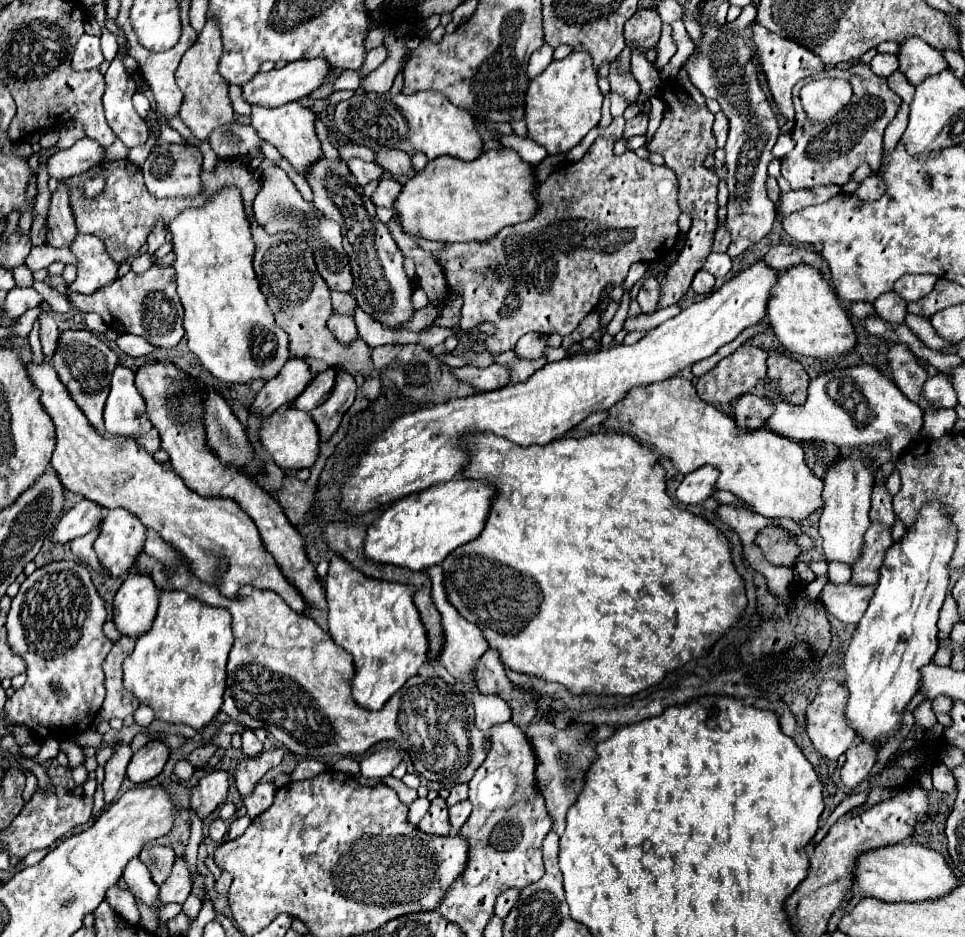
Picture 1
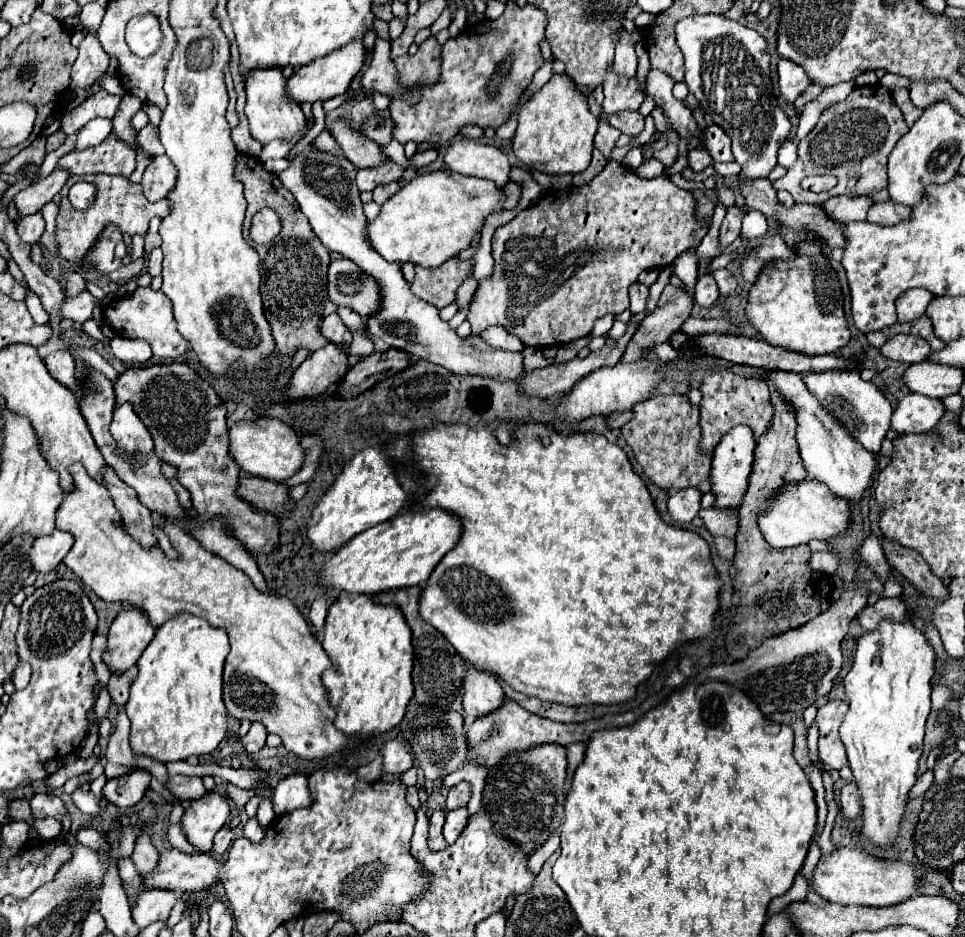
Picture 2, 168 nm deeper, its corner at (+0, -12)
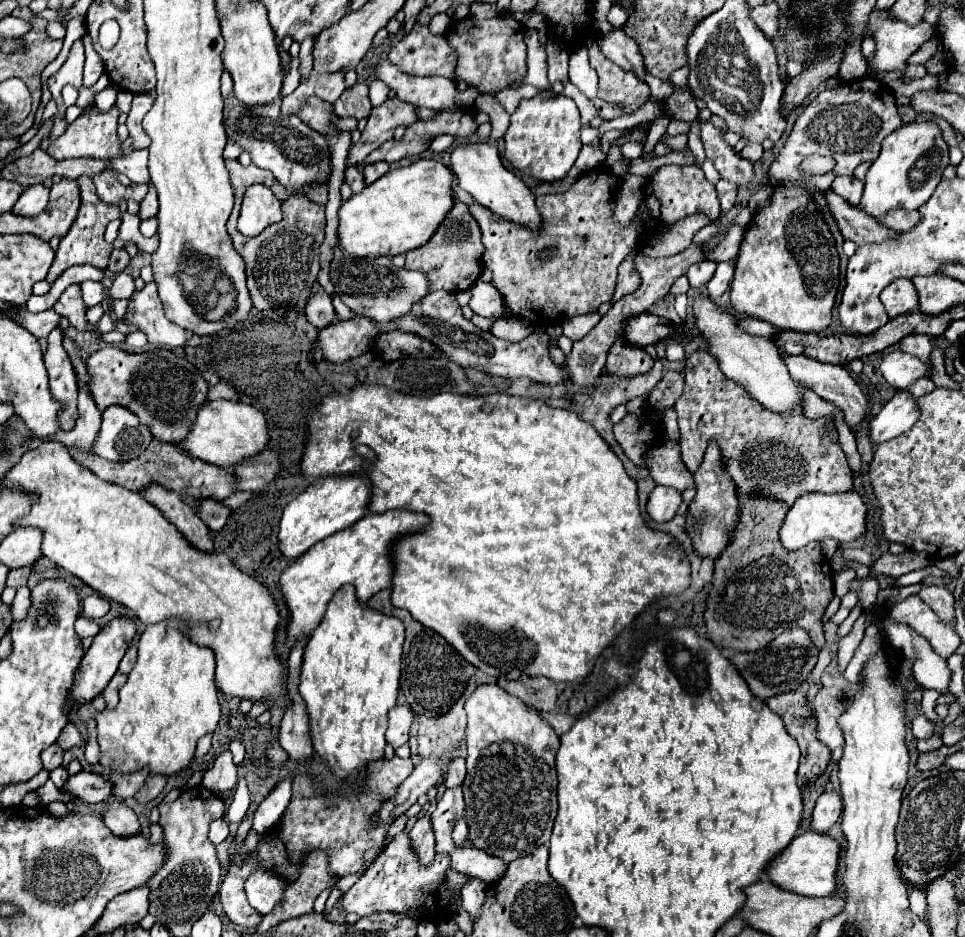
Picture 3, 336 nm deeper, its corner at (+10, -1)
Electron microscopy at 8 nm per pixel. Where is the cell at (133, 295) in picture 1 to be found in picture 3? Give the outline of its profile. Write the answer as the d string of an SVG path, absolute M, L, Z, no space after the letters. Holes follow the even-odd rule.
M148 283L142 291L132 295L126 323L138 325L156 347L182 347L186 343L186 331L166 319L154 283Z

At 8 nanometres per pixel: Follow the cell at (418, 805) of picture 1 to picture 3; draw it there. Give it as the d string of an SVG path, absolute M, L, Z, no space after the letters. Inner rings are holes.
M402 831L390 845L384 847L384 853L374 859L374 863L360 877L360 881L342 895L342 907L348 913L358 913L360 917L382 911L404 913L424 909L424 917L432 921L448 919L450 905L456 901L464 881L470 879L468 875L450 869L448 863L450 861L446 857L436 857L432 865L422 865L410 847L408 833Z

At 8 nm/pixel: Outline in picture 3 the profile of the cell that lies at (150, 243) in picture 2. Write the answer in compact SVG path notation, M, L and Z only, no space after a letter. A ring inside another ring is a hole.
M150 183L150 189L148 189L148 195L144 197L144 201L140 203L140 219L148 219L148 217L154 217L158 213L158 193L156 193L156 187Z

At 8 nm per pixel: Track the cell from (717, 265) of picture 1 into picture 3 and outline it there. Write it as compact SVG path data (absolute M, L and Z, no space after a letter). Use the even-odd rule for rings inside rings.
M718 263L718 269L716 269L714 277L706 285L708 295L712 299L718 299L728 289L728 285L732 281L732 273L734 273L734 265L730 265L730 263Z

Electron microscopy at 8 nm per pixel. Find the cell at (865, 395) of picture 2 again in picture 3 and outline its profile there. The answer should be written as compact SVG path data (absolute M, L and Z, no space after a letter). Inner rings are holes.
M780 353L780 357L784 359L786 367L788 367L788 373L794 381L800 381L804 387L816 391L822 399L834 403L836 407L840 407L844 413L846 413L846 423L854 429L856 425L862 423L864 415L868 413L868 401L866 401L866 395L862 393L860 385L852 379L852 375L842 367L842 365L832 365L832 363L822 363L822 361L816 361L812 357L806 357L806 355L788 355L788 353Z

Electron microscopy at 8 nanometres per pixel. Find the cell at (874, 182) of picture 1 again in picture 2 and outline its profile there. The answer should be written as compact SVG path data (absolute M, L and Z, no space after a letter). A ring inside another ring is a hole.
M886 200L886 202L874 202L868 210L868 218L870 222L878 224L878 226L890 226L896 224L898 220L906 220L910 218L910 208L904 204L898 204L894 200Z

